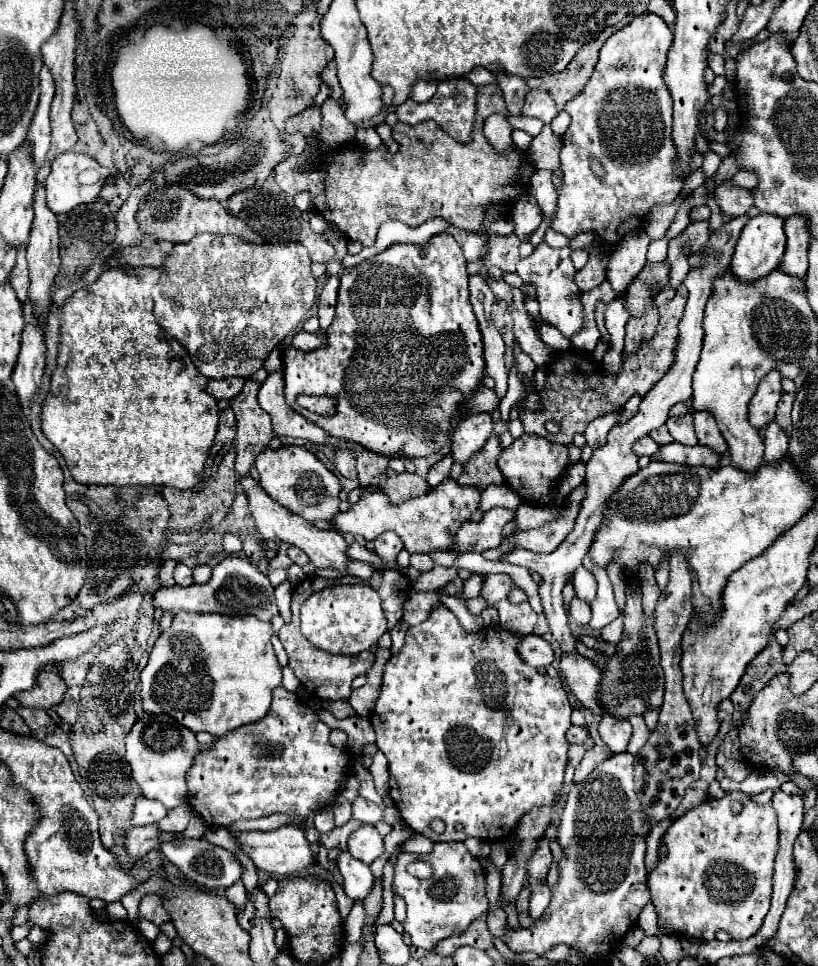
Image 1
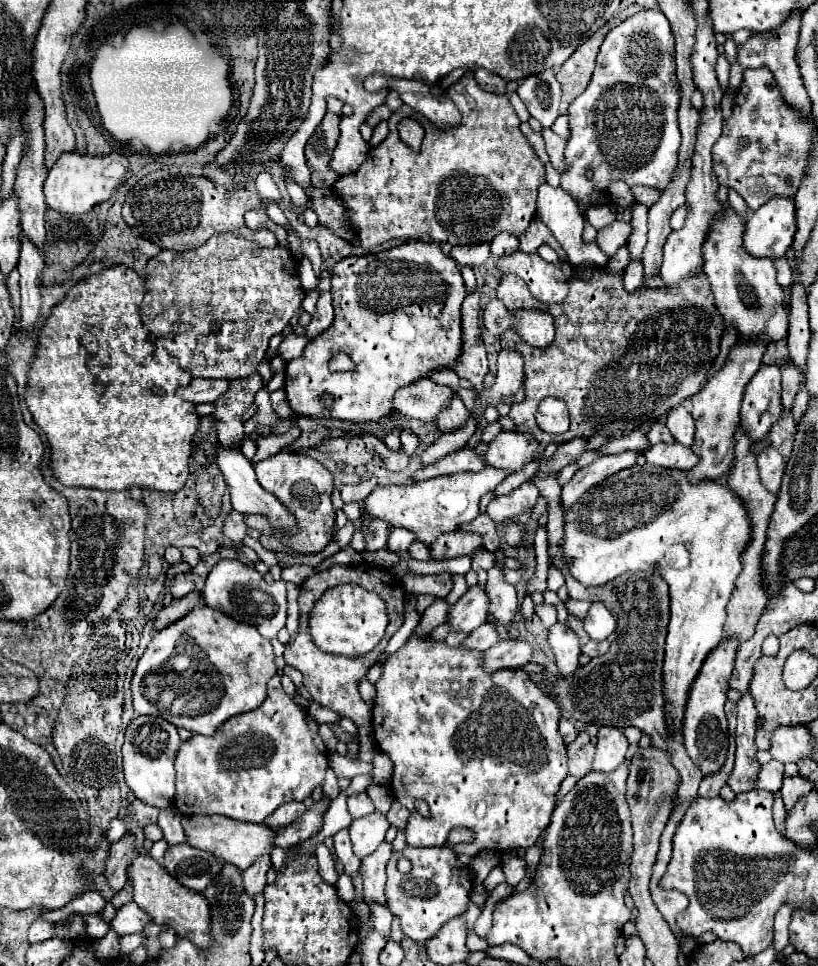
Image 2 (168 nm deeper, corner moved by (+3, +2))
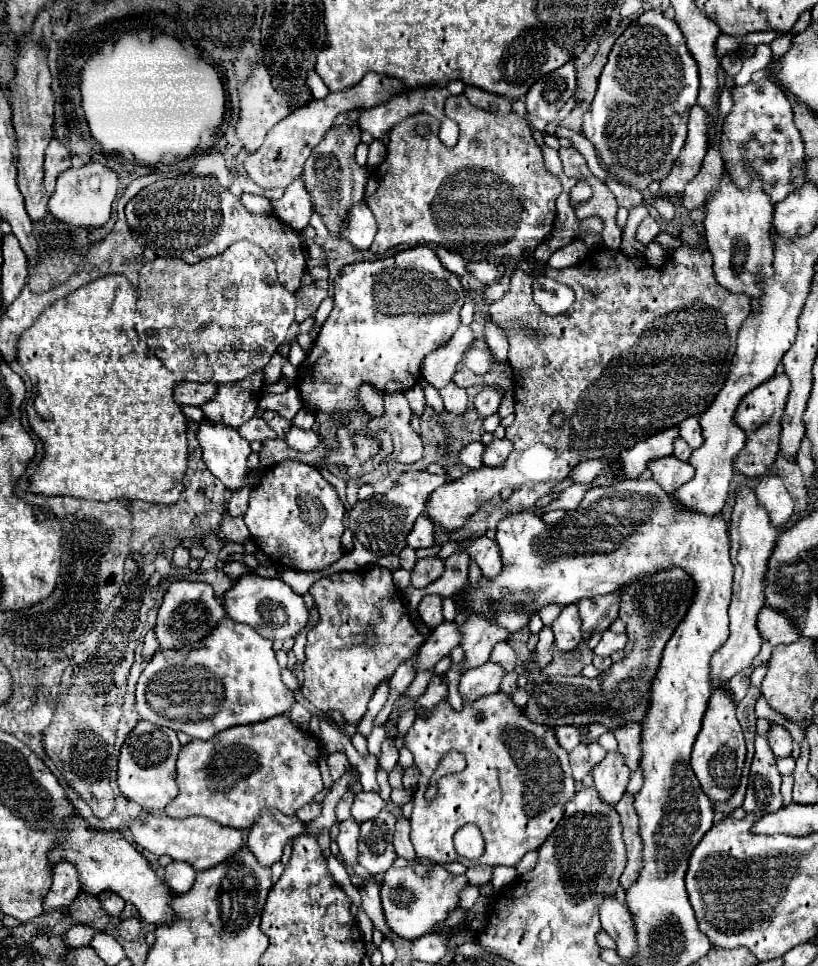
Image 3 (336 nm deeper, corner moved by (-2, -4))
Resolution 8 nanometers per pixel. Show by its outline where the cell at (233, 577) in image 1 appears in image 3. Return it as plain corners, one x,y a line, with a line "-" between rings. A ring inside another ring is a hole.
243,574
223,594
223,606
231,620
259,628
257,632
269,640
293,638
307,622
307,608
303,604
303,598
299,594
295,594
279,578
263,578
257,574

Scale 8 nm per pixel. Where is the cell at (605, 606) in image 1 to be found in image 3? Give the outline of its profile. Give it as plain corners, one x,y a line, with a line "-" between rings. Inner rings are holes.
603,632
601,636
601,642
597,644
597,648
593,650
595,654
599,656
611,656
615,650
621,650
627,642
627,636
625,634
613,634
613,632

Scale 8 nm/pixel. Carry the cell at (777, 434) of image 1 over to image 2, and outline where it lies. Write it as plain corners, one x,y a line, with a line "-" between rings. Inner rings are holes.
766,446
758,456
758,472
760,472
760,480
764,482
764,488
776,496
784,476
784,462
780,452
774,450
772,446

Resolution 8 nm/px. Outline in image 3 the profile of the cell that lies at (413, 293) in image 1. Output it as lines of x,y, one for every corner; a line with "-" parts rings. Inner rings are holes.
415,246
375,262
347,264
335,276
333,286
333,310
321,326
307,358
299,366
297,376
301,402
311,412
335,414
359,410
361,384
369,384
379,392
405,392
407,388
413,388
421,378
421,366
427,354
445,346
461,324
459,310
465,302
465,290
459,276
449,272
429,246

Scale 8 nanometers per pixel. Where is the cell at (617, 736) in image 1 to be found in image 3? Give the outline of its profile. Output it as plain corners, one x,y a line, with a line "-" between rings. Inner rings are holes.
607,752
607,756
593,766
593,778
595,788
603,802
617,804
629,784
629,766
625,764
625,758
621,752

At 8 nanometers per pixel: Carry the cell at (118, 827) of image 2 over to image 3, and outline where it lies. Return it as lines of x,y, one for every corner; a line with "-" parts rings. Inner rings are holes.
61,860
53,866
53,886
45,896
45,912
53,908
69,906
79,892
79,876
75,864
69,860

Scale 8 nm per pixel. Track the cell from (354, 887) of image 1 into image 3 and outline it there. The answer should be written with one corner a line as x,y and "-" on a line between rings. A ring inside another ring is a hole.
353,818
341,822
337,846
339,846
339,852
341,852
347,866
357,864
357,840
359,840
359,824

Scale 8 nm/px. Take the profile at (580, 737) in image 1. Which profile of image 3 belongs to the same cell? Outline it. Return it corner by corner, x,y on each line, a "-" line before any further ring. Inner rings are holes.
557,726
557,728
555,728
555,736
557,736
559,744
561,744
567,752
571,752
571,750
581,742
581,734
579,734
579,730
577,730
575,726

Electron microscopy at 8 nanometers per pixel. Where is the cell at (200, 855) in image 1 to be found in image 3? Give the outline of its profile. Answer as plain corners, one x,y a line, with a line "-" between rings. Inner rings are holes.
173,860
171,864
165,866
165,882
175,894
189,892
195,882
195,876
197,876
197,870
191,864
183,864
183,862

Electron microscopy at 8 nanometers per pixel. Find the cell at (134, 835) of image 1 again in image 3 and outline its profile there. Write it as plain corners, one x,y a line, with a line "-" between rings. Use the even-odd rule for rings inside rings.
109,890
101,892
99,898
101,898
103,908
105,908
111,916
119,916
119,912
121,912
123,906
125,906
125,900
121,900
121,896
117,896
115,892
109,892

